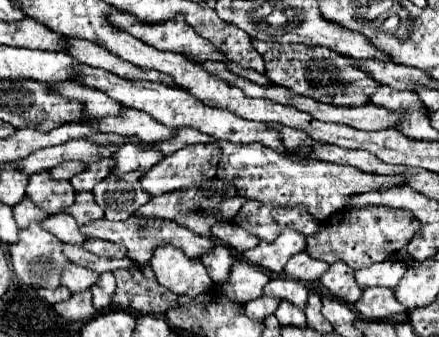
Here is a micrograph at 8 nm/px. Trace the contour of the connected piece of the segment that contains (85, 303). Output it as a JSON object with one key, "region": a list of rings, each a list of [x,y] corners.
{"region":[[[81,291],[71,295],[67,301],[61,301],[57,305],[53,305],[53,309],[69,321],[89,321],[97,311],[91,303],[91,291]]]}

